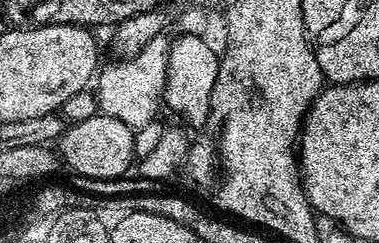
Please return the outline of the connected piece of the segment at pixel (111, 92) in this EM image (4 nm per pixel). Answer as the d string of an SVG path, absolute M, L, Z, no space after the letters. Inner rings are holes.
M165 36L157 37L135 57L115 60L115 65L110 65L107 69L105 66L96 77L97 108L107 113L109 117L120 119L120 123L130 126L133 130L155 120L159 116L158 108L161 110L164 105L163 93L170 44Z

